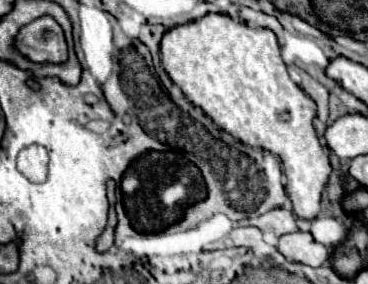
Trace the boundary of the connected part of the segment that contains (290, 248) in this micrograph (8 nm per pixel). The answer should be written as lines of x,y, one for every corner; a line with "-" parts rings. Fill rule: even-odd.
289,233
279,239
277,249
285,255
289,261
297,261
309,267
321,267
329,259
329,249
321,243
317,243
311,233

